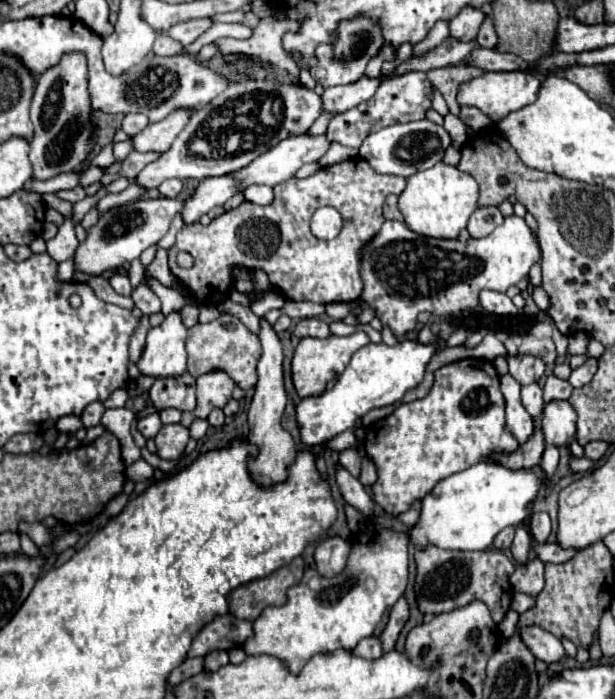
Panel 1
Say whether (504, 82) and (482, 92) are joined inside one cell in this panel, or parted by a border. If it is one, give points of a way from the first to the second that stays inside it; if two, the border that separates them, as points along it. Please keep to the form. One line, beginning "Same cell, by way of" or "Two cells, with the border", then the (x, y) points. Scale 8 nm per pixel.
Same cell, by way of (494, 92)

